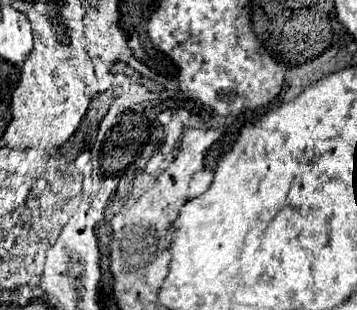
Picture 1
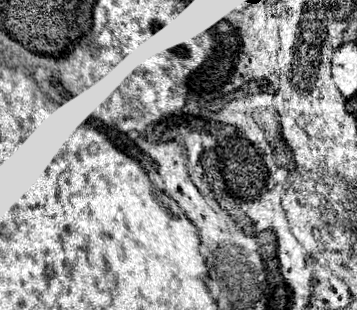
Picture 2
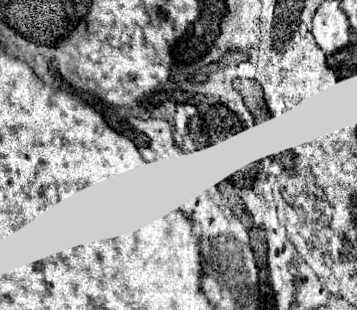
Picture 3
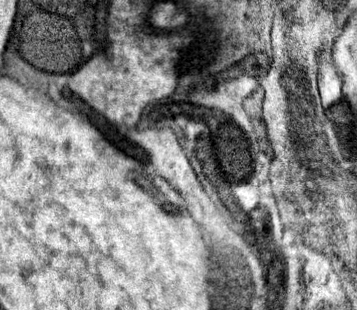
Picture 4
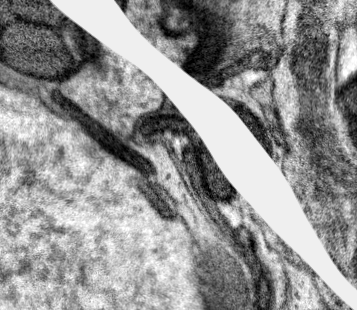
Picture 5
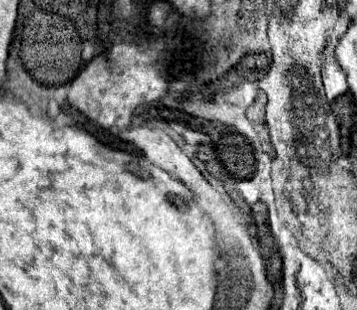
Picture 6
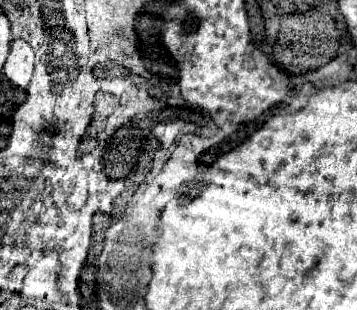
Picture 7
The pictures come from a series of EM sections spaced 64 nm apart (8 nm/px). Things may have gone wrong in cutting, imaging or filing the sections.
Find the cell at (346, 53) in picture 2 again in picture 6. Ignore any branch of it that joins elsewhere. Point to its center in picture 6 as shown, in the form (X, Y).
(335, 82)

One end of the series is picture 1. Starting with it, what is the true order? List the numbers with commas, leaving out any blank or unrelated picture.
1, 3, 2, 7, 5, 4, 6

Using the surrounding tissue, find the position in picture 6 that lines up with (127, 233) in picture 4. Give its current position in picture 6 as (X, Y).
(130, 234)

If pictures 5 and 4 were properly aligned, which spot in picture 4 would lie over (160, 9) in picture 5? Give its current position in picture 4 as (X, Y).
(148, 7)

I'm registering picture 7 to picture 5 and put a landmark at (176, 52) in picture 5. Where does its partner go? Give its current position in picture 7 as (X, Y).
(187, 52)

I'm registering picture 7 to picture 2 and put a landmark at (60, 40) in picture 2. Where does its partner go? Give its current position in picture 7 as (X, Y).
(283, 56)

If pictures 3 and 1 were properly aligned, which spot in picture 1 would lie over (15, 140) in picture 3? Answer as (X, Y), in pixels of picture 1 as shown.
(318, 152)

